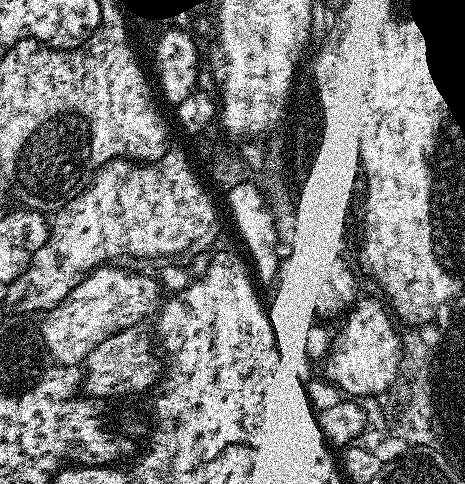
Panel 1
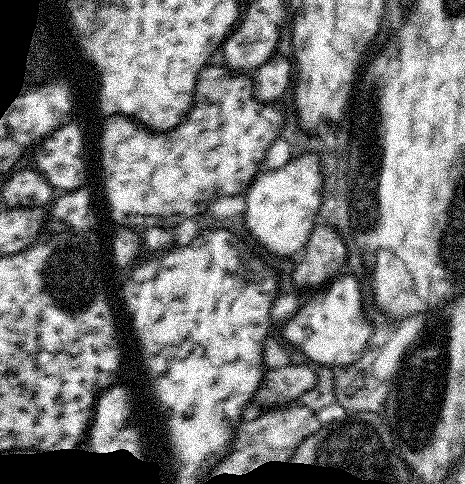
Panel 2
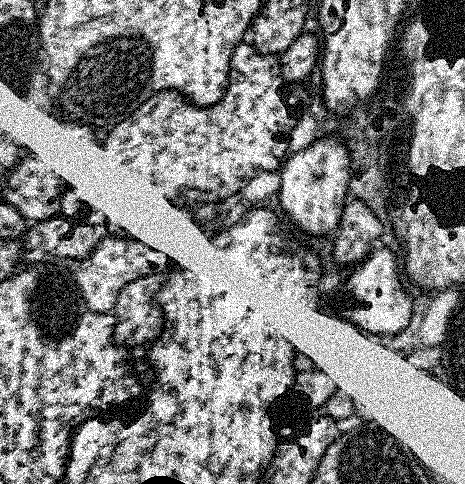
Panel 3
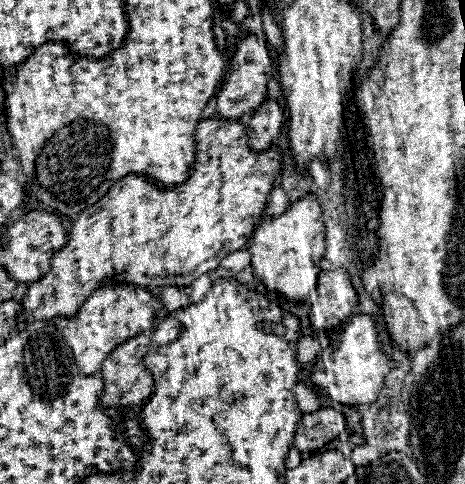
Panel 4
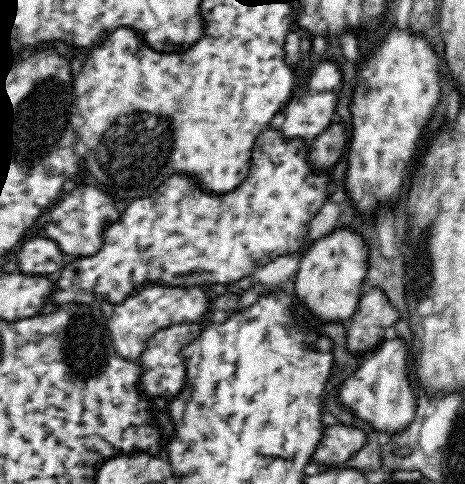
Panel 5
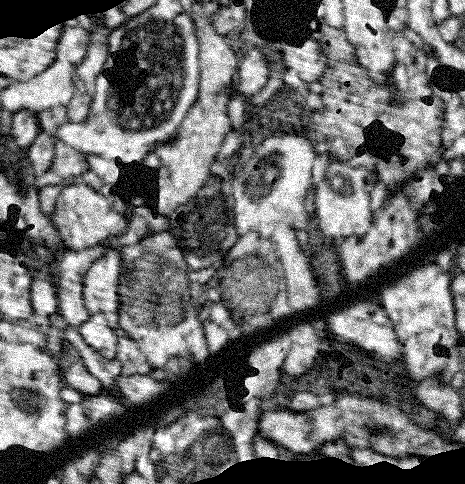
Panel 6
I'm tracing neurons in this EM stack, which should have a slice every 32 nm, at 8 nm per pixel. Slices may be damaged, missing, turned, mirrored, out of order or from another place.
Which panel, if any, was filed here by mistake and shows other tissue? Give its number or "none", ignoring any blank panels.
6

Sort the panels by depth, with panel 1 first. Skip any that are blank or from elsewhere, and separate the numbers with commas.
1, 4, 2, 3, 5

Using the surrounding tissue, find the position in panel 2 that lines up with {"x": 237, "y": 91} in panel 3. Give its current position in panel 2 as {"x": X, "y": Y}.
{"x": 198, "y": 118}

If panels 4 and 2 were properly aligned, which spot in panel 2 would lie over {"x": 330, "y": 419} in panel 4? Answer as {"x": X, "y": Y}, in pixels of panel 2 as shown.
{"x": 303, "y": 374}

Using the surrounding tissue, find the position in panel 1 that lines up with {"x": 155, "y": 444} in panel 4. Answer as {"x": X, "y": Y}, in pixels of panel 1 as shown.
{"x": 163, "y": 431}

